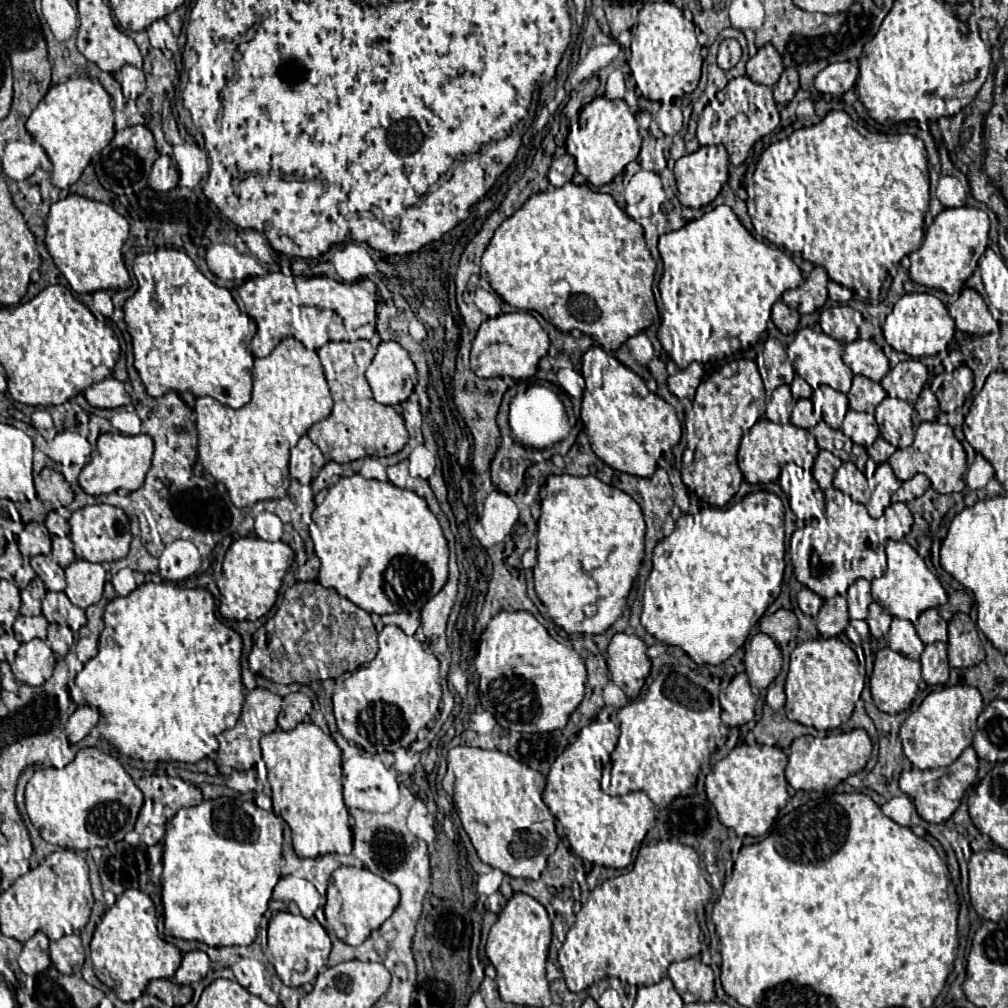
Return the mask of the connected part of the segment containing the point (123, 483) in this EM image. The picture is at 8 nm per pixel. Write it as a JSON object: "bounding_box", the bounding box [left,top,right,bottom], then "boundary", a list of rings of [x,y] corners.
{"bounding_box":[78,433,154,495],"boundary":[[[104,433],[98,437],[96,451],[90,459],[90,463],[82,469],[78,483],[88,495],[108,495],[118,489],[136,491],[150,469],[150,459],[154,453],[152,437],[140,433],[140,435],[122,435],[122,433]]]}

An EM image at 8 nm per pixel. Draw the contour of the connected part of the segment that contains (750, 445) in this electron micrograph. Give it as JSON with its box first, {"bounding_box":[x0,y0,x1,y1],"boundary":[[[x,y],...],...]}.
{"bounding_box":[738,419,806,485],"boundary":[[[760,419],[742,439],[740,449],[738,449],[738,467],[744,475],[744,479],[752,485],[760,485],[760,483],[770,483],[776,481],[780,475],[780,469],[784,465],[784,447],[800,447],[800,457],[806,455],[806,431],[784,431],[784,425],[774,425],[768,419]]]}

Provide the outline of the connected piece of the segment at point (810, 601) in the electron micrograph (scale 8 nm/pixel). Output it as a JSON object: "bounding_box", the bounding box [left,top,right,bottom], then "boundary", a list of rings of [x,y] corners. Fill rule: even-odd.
{"bounding_box":[796,587,822,617],"boundary":[[[802,587],[798,591],[796,599],[798,599],[798,607],[802,609],[804,615],[808,615],[808,617],[816,617],[818,615],[818,609],[822,607],[822,599],[816,593],[812,593],[810,589]]]}

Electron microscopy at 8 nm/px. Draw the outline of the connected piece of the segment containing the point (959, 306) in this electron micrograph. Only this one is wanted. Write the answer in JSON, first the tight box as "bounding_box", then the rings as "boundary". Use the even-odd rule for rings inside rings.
{"bounding_box":[947,289,998,335],"boundary":[[[962,289],[960,299],[947,307],[956,321],[957,330],[970,335],[984,335],[998,330],[998,322],[990,315],[984,299],[974,289]]]}

